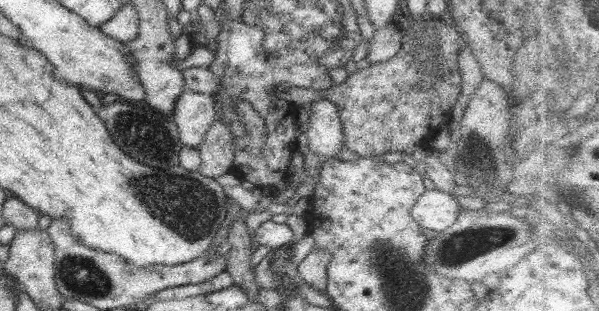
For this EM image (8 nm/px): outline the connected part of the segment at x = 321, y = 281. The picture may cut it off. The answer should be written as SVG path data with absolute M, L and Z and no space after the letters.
M313 248L310 254L297 266L296 272L316 291L327 290L327 266L333 256L324 248Z

